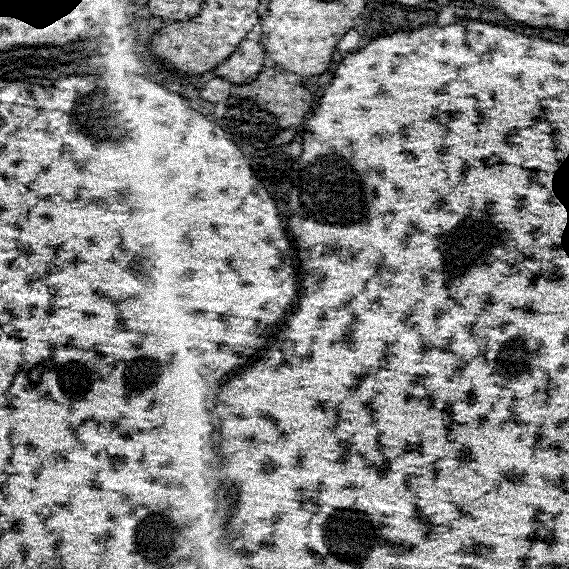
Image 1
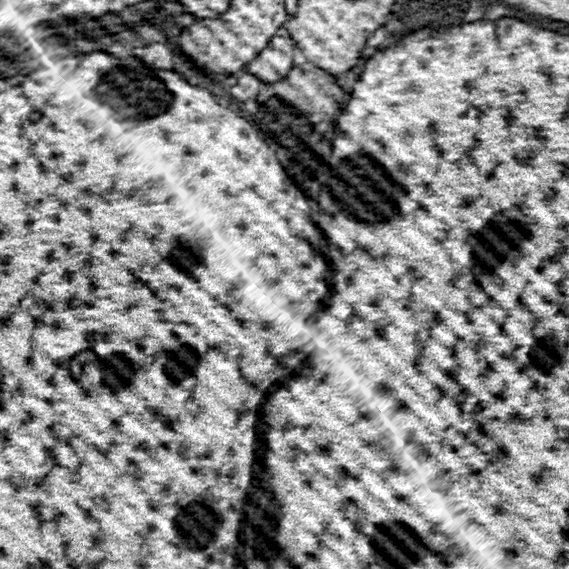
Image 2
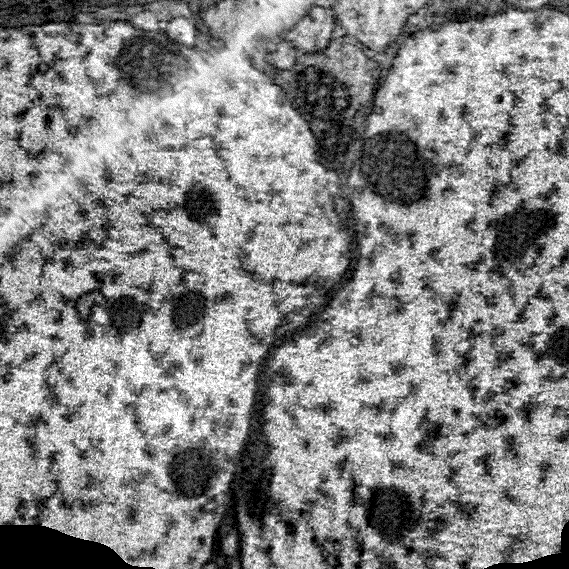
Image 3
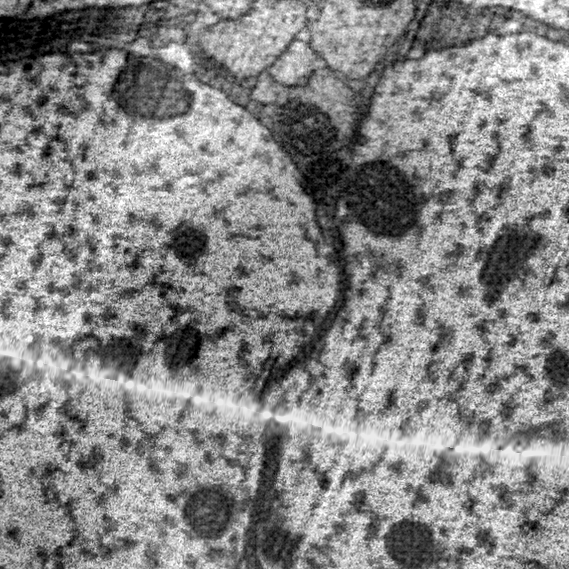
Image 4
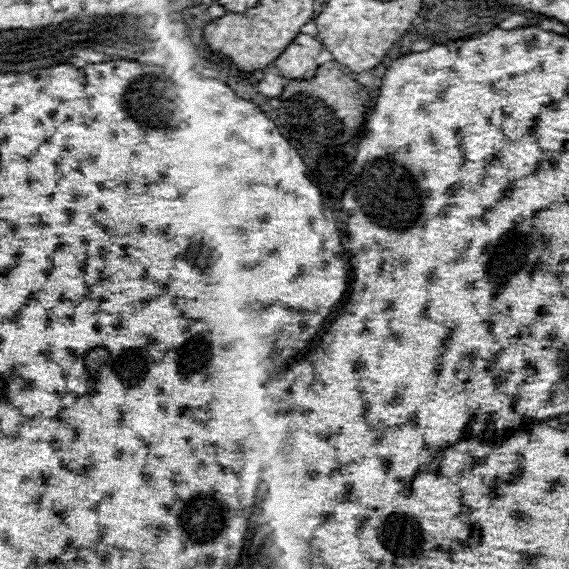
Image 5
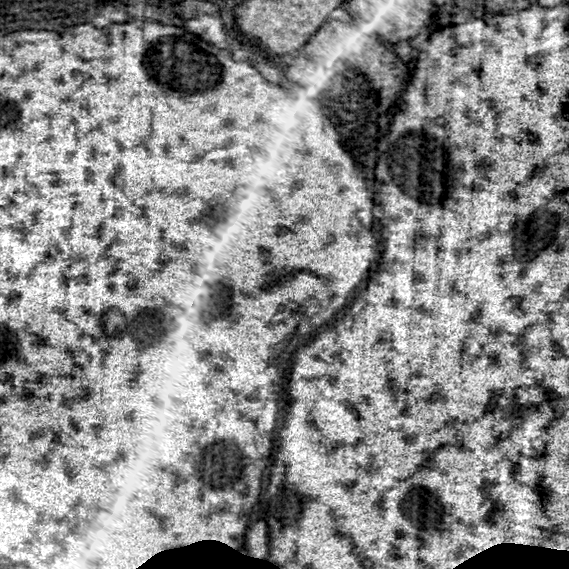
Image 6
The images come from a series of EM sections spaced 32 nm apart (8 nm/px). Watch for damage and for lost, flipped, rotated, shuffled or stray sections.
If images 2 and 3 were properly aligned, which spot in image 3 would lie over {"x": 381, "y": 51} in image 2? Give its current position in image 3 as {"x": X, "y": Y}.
{"x": 421, "y": 29}

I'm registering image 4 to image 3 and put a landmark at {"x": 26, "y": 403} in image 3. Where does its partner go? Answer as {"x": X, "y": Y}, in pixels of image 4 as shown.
{"x": 41, "y": 451}

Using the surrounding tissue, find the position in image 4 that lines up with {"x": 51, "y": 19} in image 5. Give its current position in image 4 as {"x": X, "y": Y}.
{"x": 41, "y": 9}

